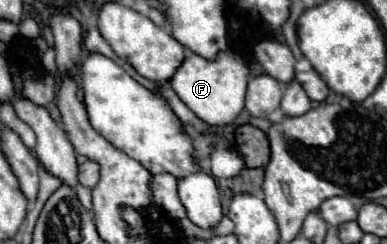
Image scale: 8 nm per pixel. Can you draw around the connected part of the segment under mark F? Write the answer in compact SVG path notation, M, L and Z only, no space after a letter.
M235 51L219 53L215 61L207 61L195 53L189 53L177 73L171 79L173 91L179 99L209 125L231 125L243 111L245 91L249 81L249 67Z

